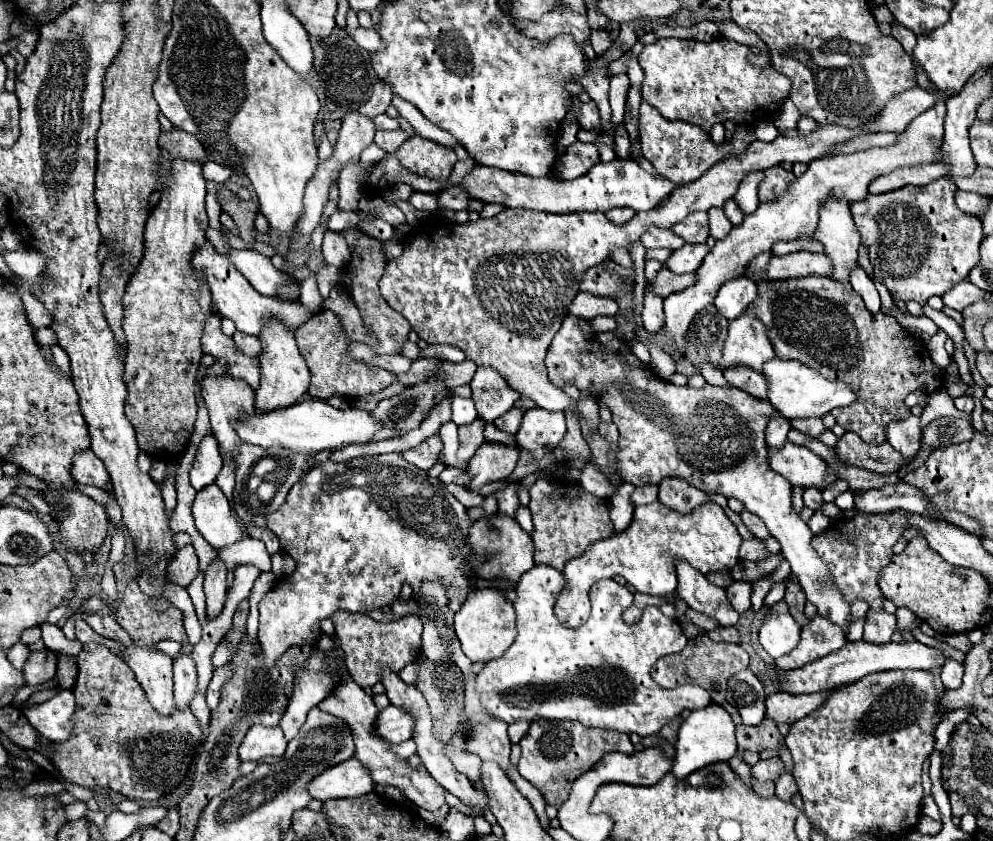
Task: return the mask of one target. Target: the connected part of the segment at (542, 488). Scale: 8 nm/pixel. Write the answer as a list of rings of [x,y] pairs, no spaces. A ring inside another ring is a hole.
[[[539,476],[529,488],[531,502],[529,510],[533,514],[533,542],[535,542],[535,562],[563,570],[565,562],[585,554],[585,550],[597,540],[605,540],[615,534],[613,522],[609,518],[609,508],[603,498],[585,492],[577,482],[555,482]]]

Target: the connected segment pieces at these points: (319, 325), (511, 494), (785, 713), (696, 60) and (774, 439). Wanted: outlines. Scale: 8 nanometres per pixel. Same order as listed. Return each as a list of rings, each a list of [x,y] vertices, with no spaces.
[[[319,310],[305,326],[301,326],[301,330],[295,332],[295,340],[297,340],[297,346],[301,350],[301,356],[305,358],[309,370],[311,370],[311,384],[309,384],[309,394],[317,400],[329,400],[331,396],[343,396],[343,398],[349,398],[349,394],[353,396],[367,396],[375,390],[383,390],[385,386],[393,384],[395,382],[395,374],[383,370],[383,368],[371,368],[371,366],[365,366],[363,362],[355,362],[351,358],[347,358],[345,350],[347,350],[347,344],[351,342],[343,330],[341,330],[341,322],[339,318],[329,312],[329,310]]]
[[[515,484],[499,490],[495,496],[497,496],[497,502],[499,502],[499,512],[501,512],[501,514],[507,514],[509,518],[515,518],[515,512],[517,512],[517,508],[519,508]]]
[[[821,690],[821,694],[785,694],[775,692],[767,698],[767,712],[765,716],[773,718],[775,722],[787,722],[793,724],[795,720],[801,720],[803,716],[817,710],[835,690]]]
[[[661,38],[655,44],[645,46],[643,52],[637,56],[645,72],[643,100],[649,102],[653,108],[657,108],[663,118],[685,120],[689,124],[697,124],[705,132],[711,132],[713,124],[727,122],[727,120],[735,124],[755,126],[757,122],[767,120],[769,114],[775,114],[781,108],[783,100],[789,98],[789,90],[793,82],[785,74],[777,74],[771,62],[767,62],[765,66],[755,66],[753,62],[749,62],[749,56],[753,56],[749,46],[729,38],[715,38],[711,42]]]
[[[777,414],[777,418],[773,418],[773,422],[769,422],[767,430],[765,430],[765,440],[769,448],[783,448],[787,444],[787,432],[791,430],[791,422],[787,418],[783,418],[781,414]]]

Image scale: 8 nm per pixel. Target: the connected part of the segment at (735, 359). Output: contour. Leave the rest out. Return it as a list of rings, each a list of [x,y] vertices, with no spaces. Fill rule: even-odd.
[[[745,312],[729,322],[729,336],[723,344],[723,356],[719,368],[727,370],[733,366],[747,366],[755,372],[763,372],[763,364],[775,358],[771,342],[765,334],[765,326]]]

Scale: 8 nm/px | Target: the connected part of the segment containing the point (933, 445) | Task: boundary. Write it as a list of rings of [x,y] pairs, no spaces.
[[[937,418],[923,428],[921,446],[937,450],[937,448],[943,448],[943,446],[969,442],[973,438],[973,434],[975,434],[975,430],[973,430],[971,420],[965,420],[965,418]]]

